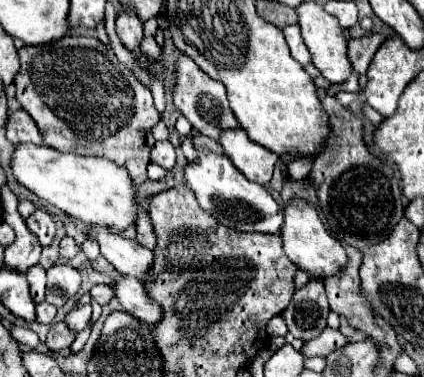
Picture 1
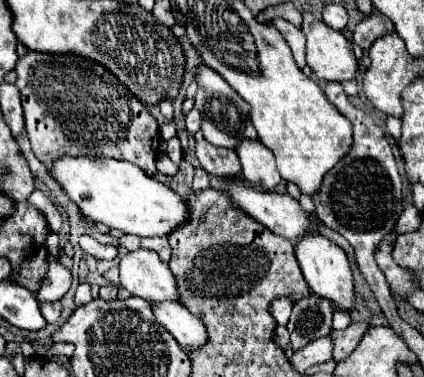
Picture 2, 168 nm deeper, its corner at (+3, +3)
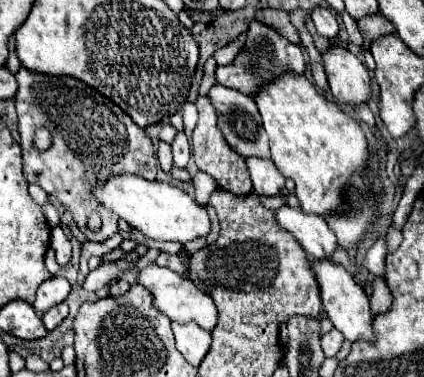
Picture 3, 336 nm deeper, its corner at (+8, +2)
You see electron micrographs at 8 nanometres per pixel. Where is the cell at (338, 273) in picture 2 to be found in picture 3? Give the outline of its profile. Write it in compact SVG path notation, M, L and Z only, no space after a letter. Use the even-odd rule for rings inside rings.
M314 261L312 269L314 269L314 273L318 277L318 283L320 283L320 295L322 295L324 313L332 321L332 325L338 331L342 331L342 335L348 341L368 341L368 343L374 343L376 341L376 335L372 331L374 315L370 311L370 299L364 293L364 289L354 283L352 275L342 265L336 265L332 261Z

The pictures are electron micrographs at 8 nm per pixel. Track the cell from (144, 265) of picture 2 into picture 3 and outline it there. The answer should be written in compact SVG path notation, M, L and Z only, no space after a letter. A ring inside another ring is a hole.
M148 265L144 271L140 271L140 285L144 285L152 295L154 295L154 305L166 313L172 321L176 323L190 323L194 321L200 325L204 331L212 331L218 323L218 311L212 303L212 297L200 291L190 279L180 277L178 273L158 267L158 265Z

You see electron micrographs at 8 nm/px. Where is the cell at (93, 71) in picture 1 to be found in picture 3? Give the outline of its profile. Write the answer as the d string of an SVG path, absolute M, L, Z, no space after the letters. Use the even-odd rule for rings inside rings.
M22 67L16 73L16 81L18 91L14 99L24 155L24 177L38 183L48 195L54 195L72 213L78 229L88 241L104 243L118 231L118 219L112 211L104 211L104 207L92 199L92 187L112 175L124 173L154 181L158 159L150 137L118 105L78 79L40 75ZM38 127L50 129L54 137L54 143L46 153L38 153L32 147L32 137ZM92 211L102 215L102 229L98 233L92 233L86 227L86 219Z

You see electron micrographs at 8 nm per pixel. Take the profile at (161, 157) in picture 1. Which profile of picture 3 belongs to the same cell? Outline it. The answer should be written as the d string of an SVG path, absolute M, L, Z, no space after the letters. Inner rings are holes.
M178 133L172 143L172 153L174 153L174 165L176 167L186 167L190 159L190 141L184 133Z

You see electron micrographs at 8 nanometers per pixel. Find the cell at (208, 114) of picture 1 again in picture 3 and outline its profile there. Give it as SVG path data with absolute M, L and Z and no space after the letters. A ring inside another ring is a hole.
M214 85L210 89L210 99L218 111L218 123L220 129L224 133L224 139L228 141L228 145L240 153L242 157L270 157L270 147L268 147L268 135L260 123L260 111L254 103L252 97L242 95L240 91L222 87L222 85Z

